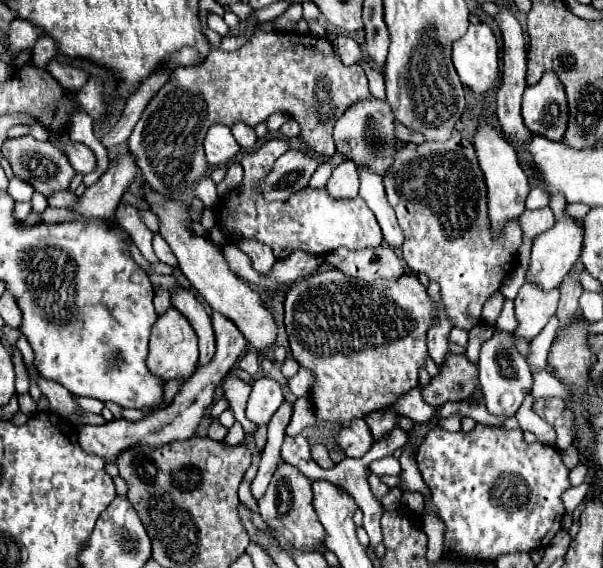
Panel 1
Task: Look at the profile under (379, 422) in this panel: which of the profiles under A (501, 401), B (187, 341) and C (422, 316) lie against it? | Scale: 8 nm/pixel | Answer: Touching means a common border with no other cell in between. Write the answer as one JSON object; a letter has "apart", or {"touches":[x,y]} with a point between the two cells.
{"A":"apart","B":"apart","C":{"touches":[374,410]}}

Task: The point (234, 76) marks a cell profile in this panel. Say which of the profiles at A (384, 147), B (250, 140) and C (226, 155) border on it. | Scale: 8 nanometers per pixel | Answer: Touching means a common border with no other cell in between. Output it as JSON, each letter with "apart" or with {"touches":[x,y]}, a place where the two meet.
{"A":{"touches":[340,116]},"B":{"touches":[243,121]},"C":{"touches":[204,138]}}

